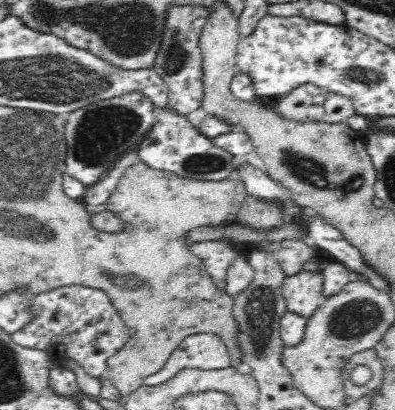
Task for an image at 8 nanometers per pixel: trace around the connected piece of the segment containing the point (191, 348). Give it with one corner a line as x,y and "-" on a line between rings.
200,333
187,336
156,373
144,378
144,385
156,386
170,380
183,368
220,370
231,366
233,359
218,335

